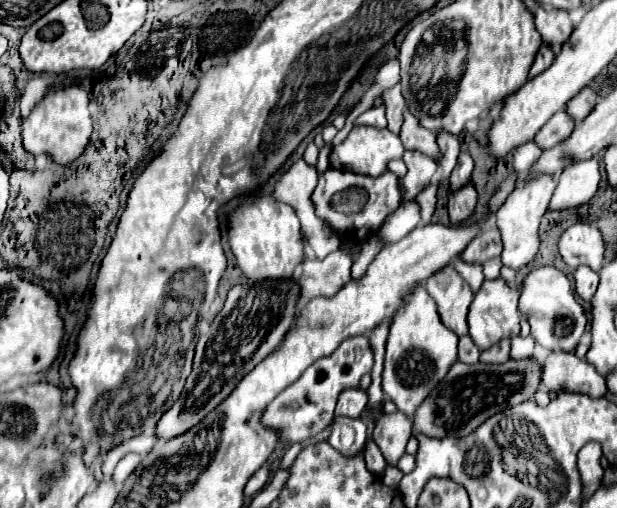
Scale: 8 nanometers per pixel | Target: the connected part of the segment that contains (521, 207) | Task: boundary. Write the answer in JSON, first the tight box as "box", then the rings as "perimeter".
{"box":[497,177,556,269],"perimeter":[[[538,177],[538,179],[524,179],[524,189],[518,189],[512,193],[512,197],[506,199],[506,203],[497,211],[497,226],[500,230],[502,245],[502,263],[510,269],[520,269],[524,265],[528,265],[530,261],[534,261],[534,257],[538,255],[538,247],[540,247],[540,239],[538,239],[538,227],[540,227],[540,219],[546,213],[548,201],[554,193],[556,187],[556,179],[554,177]]]}

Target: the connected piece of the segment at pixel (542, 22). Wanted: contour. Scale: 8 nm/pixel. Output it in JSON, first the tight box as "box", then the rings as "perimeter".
{"box":[534,7,574,49],"perimeter":[[[540,7],[534,15],[534,21],[544,43],[556,49],[562,47],[574,31],[574,23],[566,11],[546,11]]]}

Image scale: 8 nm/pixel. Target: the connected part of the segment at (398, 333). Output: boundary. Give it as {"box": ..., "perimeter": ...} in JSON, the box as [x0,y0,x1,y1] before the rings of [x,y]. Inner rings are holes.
{"box":[382,287,458,417],"perimeter":[[[416,287],[416,291],[406,299],[404,309],[398,311],[392,319],[382,371],[384,395],[392,399],[404,415],[410,417],[424,401],[428,391],[432,391],[444,379],[450,365],[456,361],[456,347],[458,335],[442,325],[436,303],[428,291],[424,287]]]}

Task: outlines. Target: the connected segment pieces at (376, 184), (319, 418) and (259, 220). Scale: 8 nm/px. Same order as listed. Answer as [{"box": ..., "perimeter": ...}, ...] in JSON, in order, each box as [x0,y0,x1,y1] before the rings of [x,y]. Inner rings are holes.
[{"box":[312,169,402,241],"perimeter":[[[328,169],[326,173],[318,175],[318,187],[312,193],[312,201],[316,205],[316,215],[324,219],[342,239],[364,241],[380,229],[390,213],[400,207],[402,193],[398,177],[390,171],[386,171],[380,179],[372,179],[366,175]]]},{"box":[260,335,374,447],"perimeter":[[[368,335],[346,339],[332,355],[318,359],[304,371],[304,375],[296,383],[286,387],[272,403],[268,403],[268,407],[262,411],[260,423],[264,423],[264,427],[268,429],[274,429],[278,443],[282,443],[284,447],[316,437],[330,425],[340,391],[358,387],[360,377],[370,373],[372,363],[374,355],[368,343]]]},{"box":[230,197,306,279],"perimeter":[[[274,197],[246,199],[230,215],[230,249],[246,279],[292,279],[294,269],[306,259],[306,243],[296,211]]]}]

